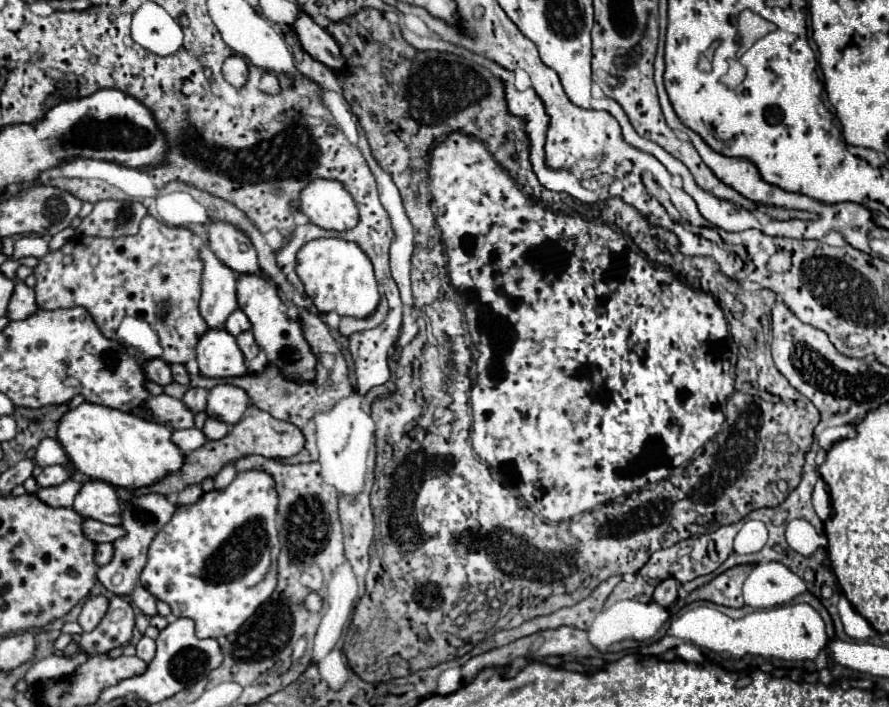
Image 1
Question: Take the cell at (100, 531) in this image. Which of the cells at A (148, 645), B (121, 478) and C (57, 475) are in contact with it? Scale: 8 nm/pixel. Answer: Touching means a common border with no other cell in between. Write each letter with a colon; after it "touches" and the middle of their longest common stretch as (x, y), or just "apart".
A: apart
B: apart
C: apart

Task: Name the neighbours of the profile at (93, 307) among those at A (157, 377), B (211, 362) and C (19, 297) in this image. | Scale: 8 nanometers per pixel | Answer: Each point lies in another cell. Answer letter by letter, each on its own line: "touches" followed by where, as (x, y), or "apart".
A: touches (164, 361)
B: touches (198, 342)
C: touches (35, 298)

